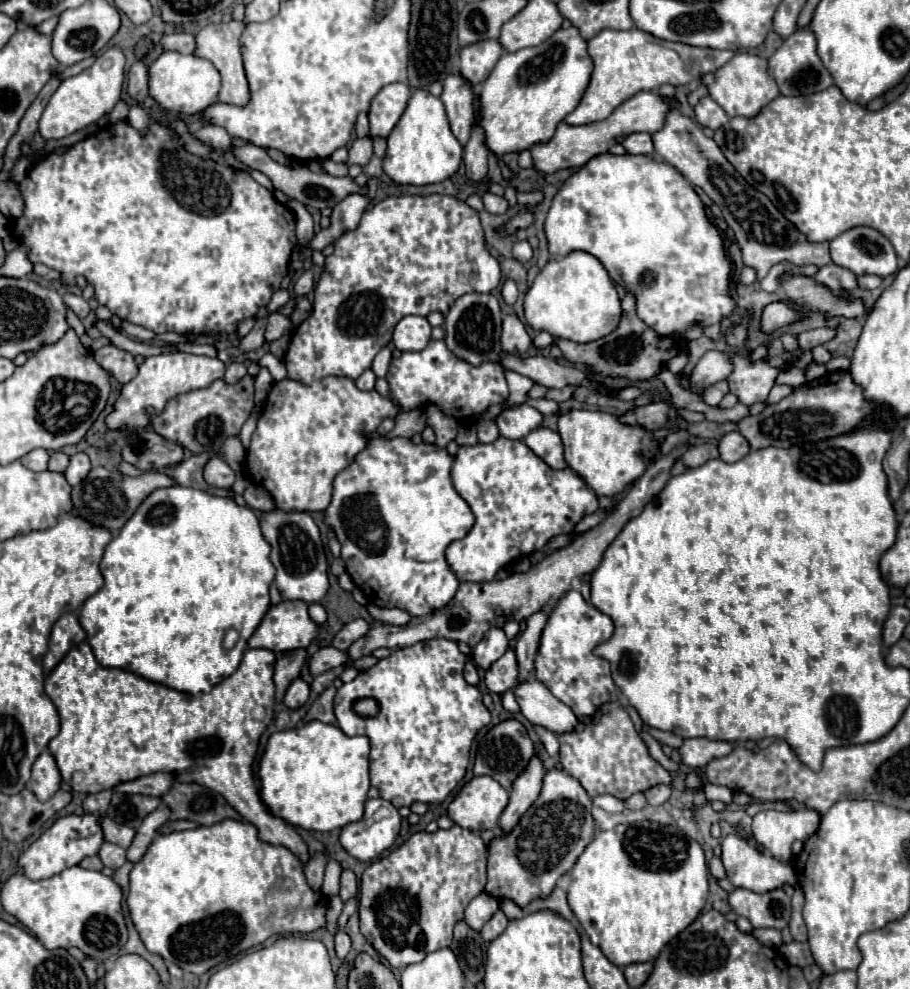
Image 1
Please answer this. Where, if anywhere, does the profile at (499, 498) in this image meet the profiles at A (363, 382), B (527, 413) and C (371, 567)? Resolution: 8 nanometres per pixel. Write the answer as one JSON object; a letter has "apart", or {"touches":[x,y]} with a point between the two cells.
{"A":"apart","B":{"touches":[511,439]},"C":{"touches":[470,528]}}

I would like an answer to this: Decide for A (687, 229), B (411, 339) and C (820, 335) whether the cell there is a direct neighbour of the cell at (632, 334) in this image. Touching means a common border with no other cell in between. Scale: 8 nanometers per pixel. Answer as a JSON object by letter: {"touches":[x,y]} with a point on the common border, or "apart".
{"A":{"touches":[647,325]},"B":"apart","C":"apart"}

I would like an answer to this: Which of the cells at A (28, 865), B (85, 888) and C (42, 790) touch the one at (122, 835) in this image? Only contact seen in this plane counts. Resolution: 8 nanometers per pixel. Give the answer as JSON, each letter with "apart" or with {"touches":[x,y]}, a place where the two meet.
{"A":{"touches":[100,828]},"B":"apart","C":"apart"}

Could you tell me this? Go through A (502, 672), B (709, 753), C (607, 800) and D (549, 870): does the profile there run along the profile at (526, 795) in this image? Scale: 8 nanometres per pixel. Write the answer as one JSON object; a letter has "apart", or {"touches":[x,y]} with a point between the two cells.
{"A":"apart","B":"apart","C":"apart","D":{"touches":[532,802]}}

